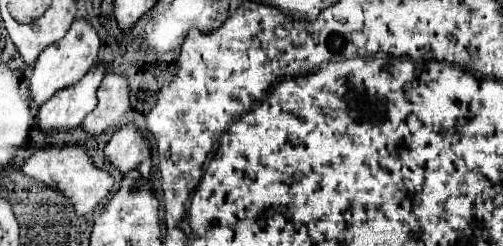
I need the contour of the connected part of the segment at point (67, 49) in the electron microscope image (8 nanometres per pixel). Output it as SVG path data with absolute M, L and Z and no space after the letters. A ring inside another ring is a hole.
M76 19L72 23L68 35L64 35L64 39L52 43L52 47L46 47L40 53L40 57L34 65L34 73L30 77L30 85L28 85L30 99L40 107L48 99L52 99L60 89L66 89L66 87L72 87L74 83L78 83L96 63L94 59L98 57L98 47L100 47L100 39L98 39L94 27L84 19Z

